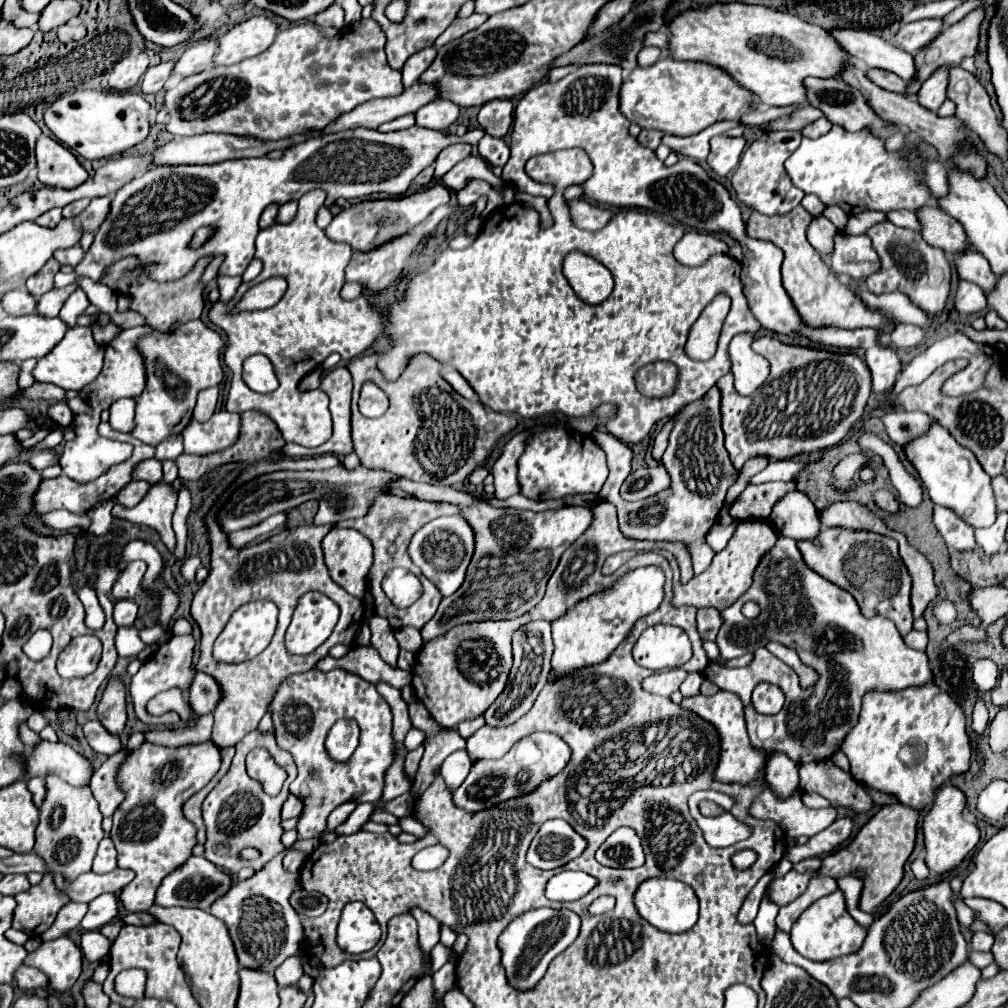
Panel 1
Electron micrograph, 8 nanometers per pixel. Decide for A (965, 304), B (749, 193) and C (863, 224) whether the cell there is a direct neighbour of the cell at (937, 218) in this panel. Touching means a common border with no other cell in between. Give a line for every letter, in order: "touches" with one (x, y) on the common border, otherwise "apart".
A: apart
B: apart
C: apart

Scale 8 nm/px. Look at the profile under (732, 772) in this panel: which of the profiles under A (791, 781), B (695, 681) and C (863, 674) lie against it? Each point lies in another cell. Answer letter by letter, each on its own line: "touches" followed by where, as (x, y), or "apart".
A: touches (765, 767)
B: touches (691, 695)
C: touches (749, 737)

